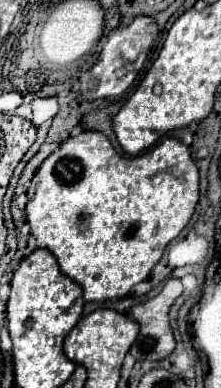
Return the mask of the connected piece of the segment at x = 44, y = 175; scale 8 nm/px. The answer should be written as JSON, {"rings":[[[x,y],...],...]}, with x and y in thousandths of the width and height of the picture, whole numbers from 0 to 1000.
{"rings":[[[371,338],[362,348],[317,353],[308,363],[290,363],[281,379],[262,389],[244,389],[181,425],[181,436],[154,451],[154,472],[163,472],[154,477],[154,497],[145,497],[145,508],[127,513],[127,528],[118,528],[118,570],[136,575],[136,601],[163,611],[172,637],[208,637],[217,647],[253,652],[253,668],[262,668],[271,693],[326,724],[362,729],[362,740],[380,745],[380,771],[389,776],[543,771],[543,765],[570,765],[606,745],[606,735],[643,729],[679,709],[679,698],[697,693],[697,683],[724,673],[724,662],[733,662],[742,642],[760,637],[760,626],[787,621],[814,606],[814,595],[851,580],[851,570],[869,564],[878,539],[896,528],[896,513],[905,513],[905,446],[896,446],[896,430],[887,430],[887,420],[869,410],[860,379],[833,374],[796,353],[751,353],[715,374],[697,374],[688,384],[670,384],[670,389],[652,389],[633,399],[543,399],[507,379],[498,358],[471,343],[452,343],[452,338]]]}

